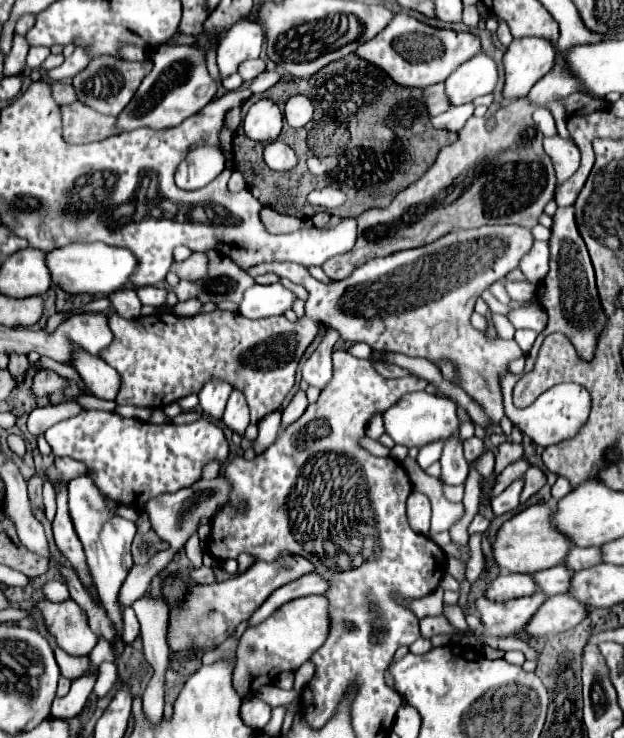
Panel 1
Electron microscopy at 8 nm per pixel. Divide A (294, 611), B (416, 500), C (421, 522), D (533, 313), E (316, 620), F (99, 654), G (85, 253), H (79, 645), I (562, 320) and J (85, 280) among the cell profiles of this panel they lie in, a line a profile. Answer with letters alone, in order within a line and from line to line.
A E
B C
D
F
G J
H
I

